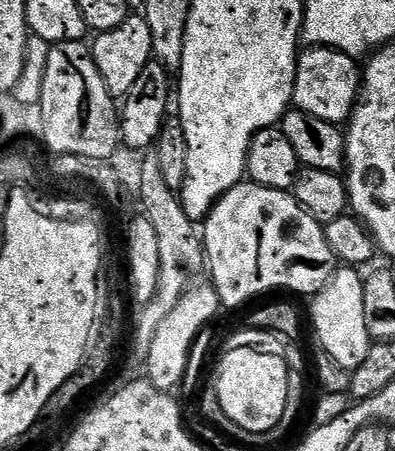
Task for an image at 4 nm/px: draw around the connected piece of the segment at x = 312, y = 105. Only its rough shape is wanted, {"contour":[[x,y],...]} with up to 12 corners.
{"contour":[[329,46],[296,59],[292,106],[340,126],[362,66]]}

